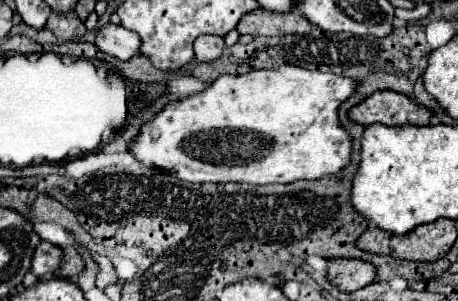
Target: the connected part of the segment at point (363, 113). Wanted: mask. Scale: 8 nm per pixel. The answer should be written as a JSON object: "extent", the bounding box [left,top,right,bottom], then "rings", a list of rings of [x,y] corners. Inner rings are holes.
{"extent":[350,90,434,126],"rings":[[[380,90],[366,98],[362,104],[350,110],[350,118],[362,126],[370,126],[374,122],[382,122],[386,126],[400,126],[400,124],[430,124],[434,112],[422,104],[416,104],[412,98]]]}

